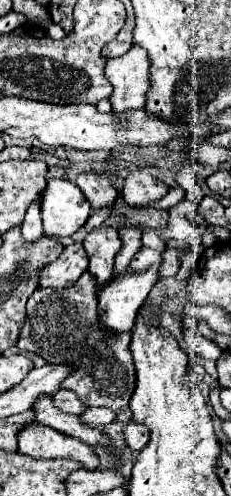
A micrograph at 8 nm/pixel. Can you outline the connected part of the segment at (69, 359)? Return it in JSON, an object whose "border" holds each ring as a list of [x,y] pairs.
{"border":[[[85,272],[71,288],[49,290],[37,288],[27,304],[27,320],[21,330],[17,348],[35,352],[51,364],[71,364],[77,368],[75,374],[65,378],[63,388],[73,390],[85,406],[111,408],[115,420],[127,424],[131,420],[129,400],[135,392],[135,366],[131,358],[131,334],[109,336],[97,326],[97,294],[95,276]]]}

